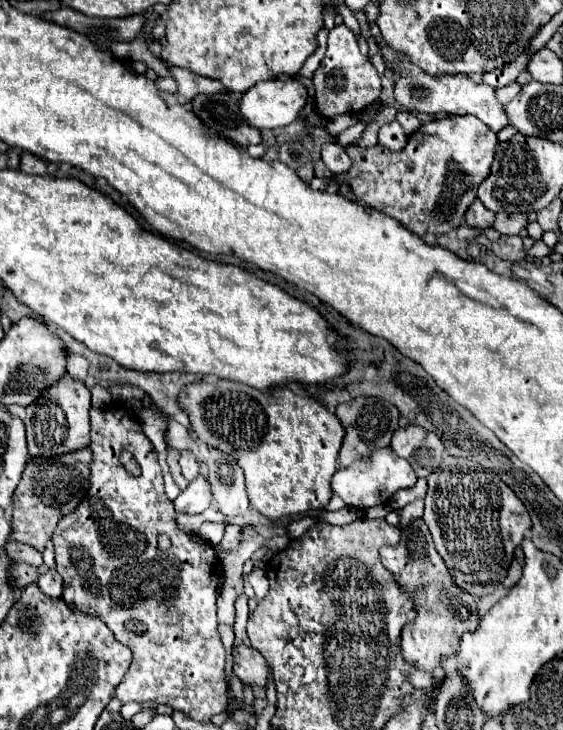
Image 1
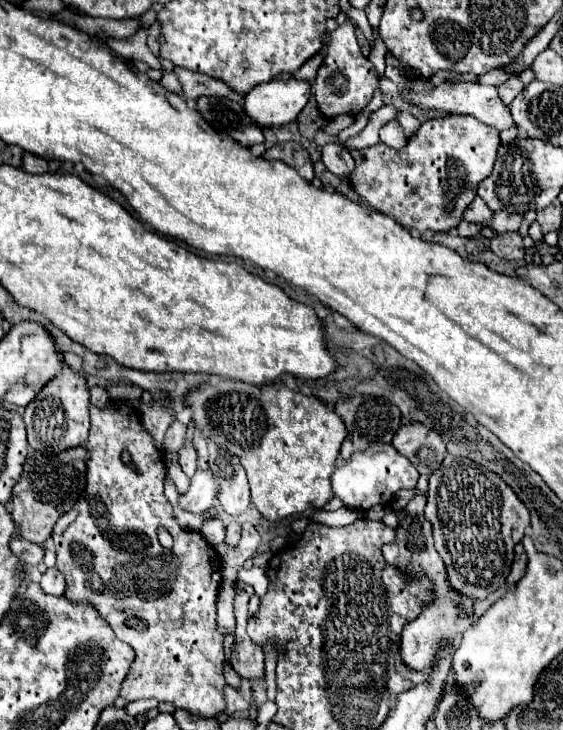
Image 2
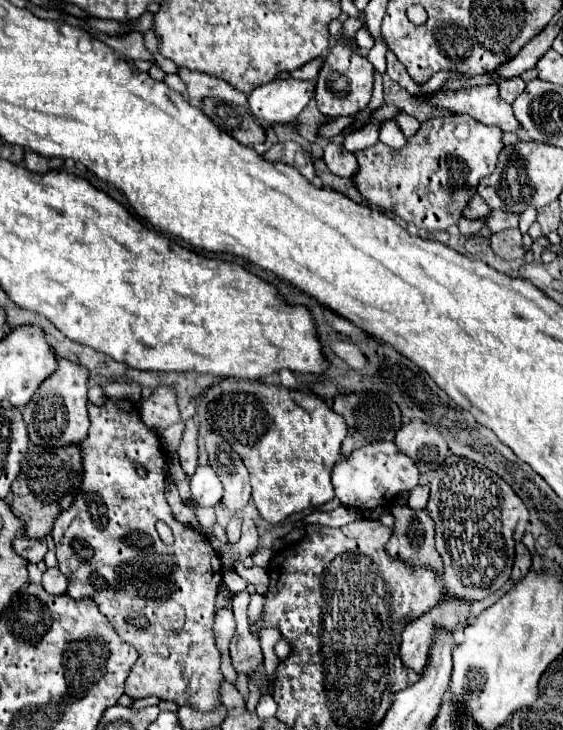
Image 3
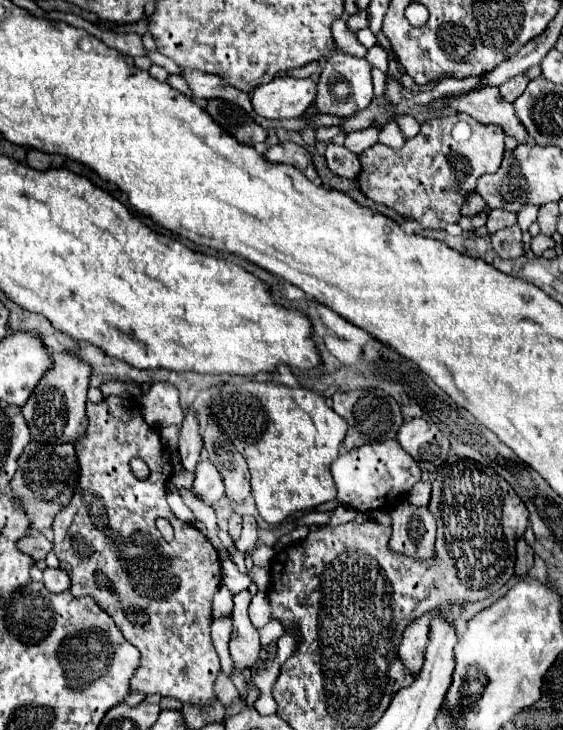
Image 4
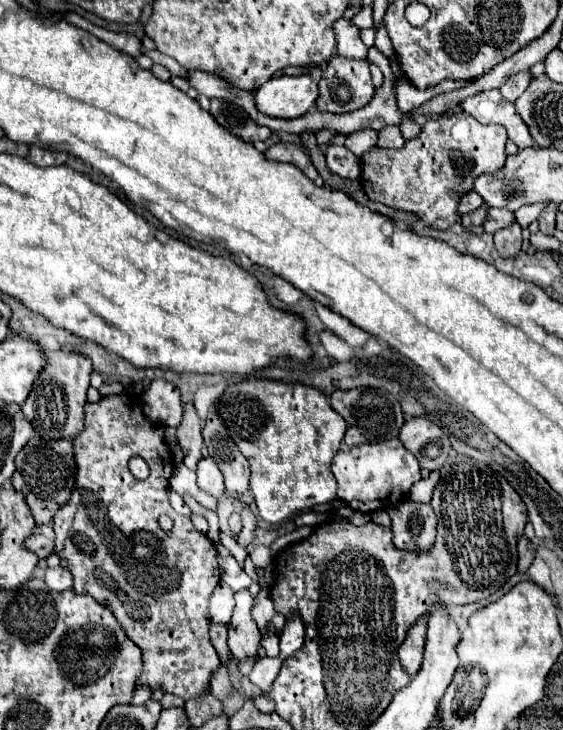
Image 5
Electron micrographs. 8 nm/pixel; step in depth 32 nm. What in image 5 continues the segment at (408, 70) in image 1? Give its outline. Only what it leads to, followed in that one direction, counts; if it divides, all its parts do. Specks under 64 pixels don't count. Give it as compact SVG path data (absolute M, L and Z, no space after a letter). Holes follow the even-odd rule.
M498 90L492 92L480 92L480 96L470 96L460 104L464 112L474 116L480 124L502 124L508 130L510 140L518 148L532 148L532 136L528 132L526 122L518 116L512 102L502 98Z

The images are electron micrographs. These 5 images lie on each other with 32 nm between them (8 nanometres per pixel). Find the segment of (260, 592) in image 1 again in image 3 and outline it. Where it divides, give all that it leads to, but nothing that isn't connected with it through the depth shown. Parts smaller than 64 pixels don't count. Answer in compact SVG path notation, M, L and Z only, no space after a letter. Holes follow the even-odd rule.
M238 561L236 570L240 572L240 576L244 576L250 584L256 586L258 594L266 594L266 590L268 590L268 574L266 574L264 568L260 568L260 566L246 568L242 561Z

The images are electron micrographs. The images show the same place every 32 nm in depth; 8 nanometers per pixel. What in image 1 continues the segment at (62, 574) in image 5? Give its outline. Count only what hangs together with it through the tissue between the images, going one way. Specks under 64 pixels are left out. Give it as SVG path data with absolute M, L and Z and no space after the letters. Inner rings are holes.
M48 570L46 574L42 574L38 580L38 586L44 594L48 594L52 598L62 596L62 576L56 570Z

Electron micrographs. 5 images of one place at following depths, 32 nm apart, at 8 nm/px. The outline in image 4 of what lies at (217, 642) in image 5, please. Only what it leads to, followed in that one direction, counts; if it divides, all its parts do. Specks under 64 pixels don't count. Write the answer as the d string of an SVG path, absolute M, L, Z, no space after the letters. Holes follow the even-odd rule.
M220 618L220 620L214 620L212 622L212 642L216 646L216 652L220 656L220 662L222 662L222 668L226 674L232 672L232 658L230 658L230 652L228 652L228 640L230 640L230 630L232 630L232 618Z

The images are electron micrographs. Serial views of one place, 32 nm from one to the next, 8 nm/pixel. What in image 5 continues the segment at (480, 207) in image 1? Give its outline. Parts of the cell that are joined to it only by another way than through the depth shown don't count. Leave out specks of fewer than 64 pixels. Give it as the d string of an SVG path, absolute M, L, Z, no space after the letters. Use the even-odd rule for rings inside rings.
M466 192L466 194L462 194L462 198L458 202L458 214L464 216L464 214L476 210L482 204L484 204L484 200L480 196L476 196L476 192Z

